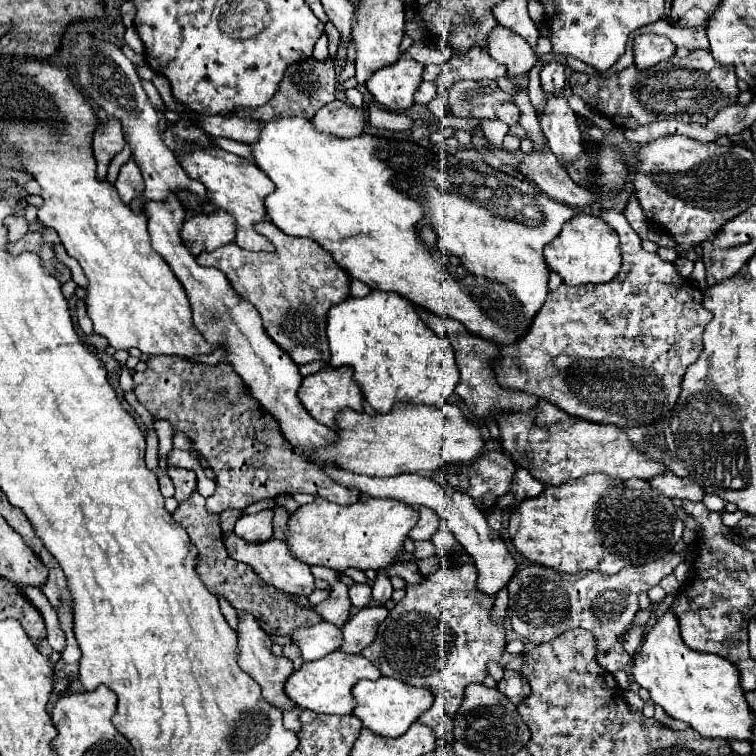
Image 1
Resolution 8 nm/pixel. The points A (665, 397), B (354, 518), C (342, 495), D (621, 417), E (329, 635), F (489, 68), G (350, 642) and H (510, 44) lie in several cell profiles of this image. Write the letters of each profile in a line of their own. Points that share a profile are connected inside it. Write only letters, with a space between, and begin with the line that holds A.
A D
B
C
E
F
G
H

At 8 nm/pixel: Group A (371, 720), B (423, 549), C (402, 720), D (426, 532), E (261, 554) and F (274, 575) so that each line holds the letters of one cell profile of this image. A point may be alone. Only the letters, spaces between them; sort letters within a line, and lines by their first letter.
A C
B
D
E F

